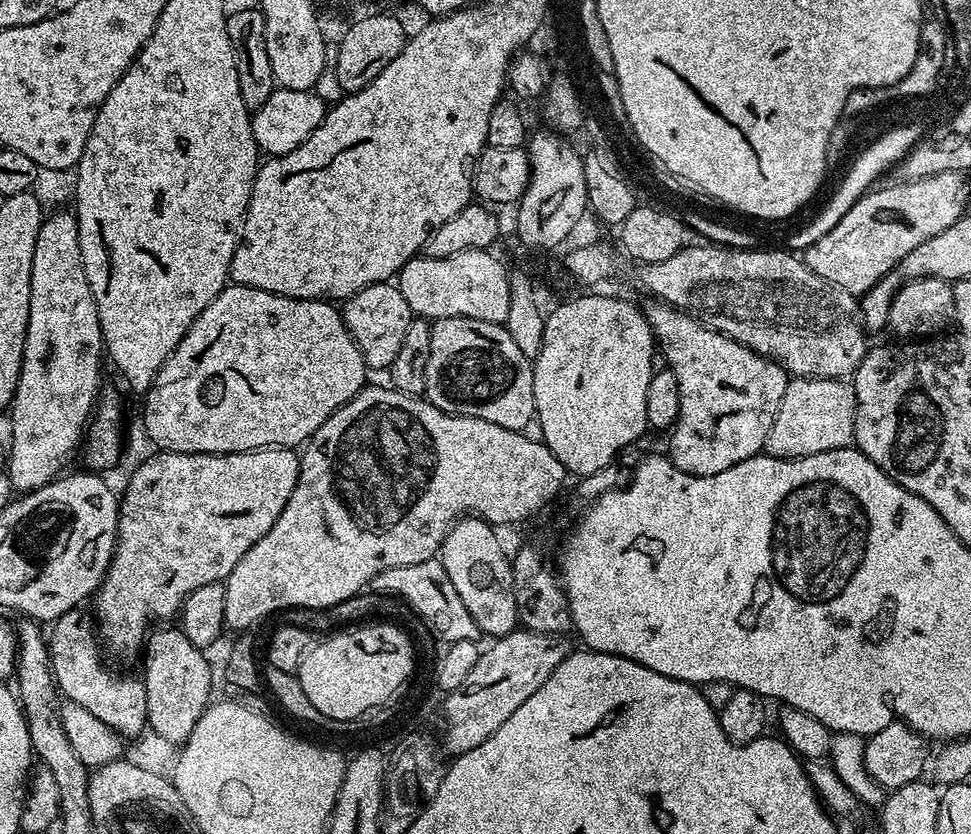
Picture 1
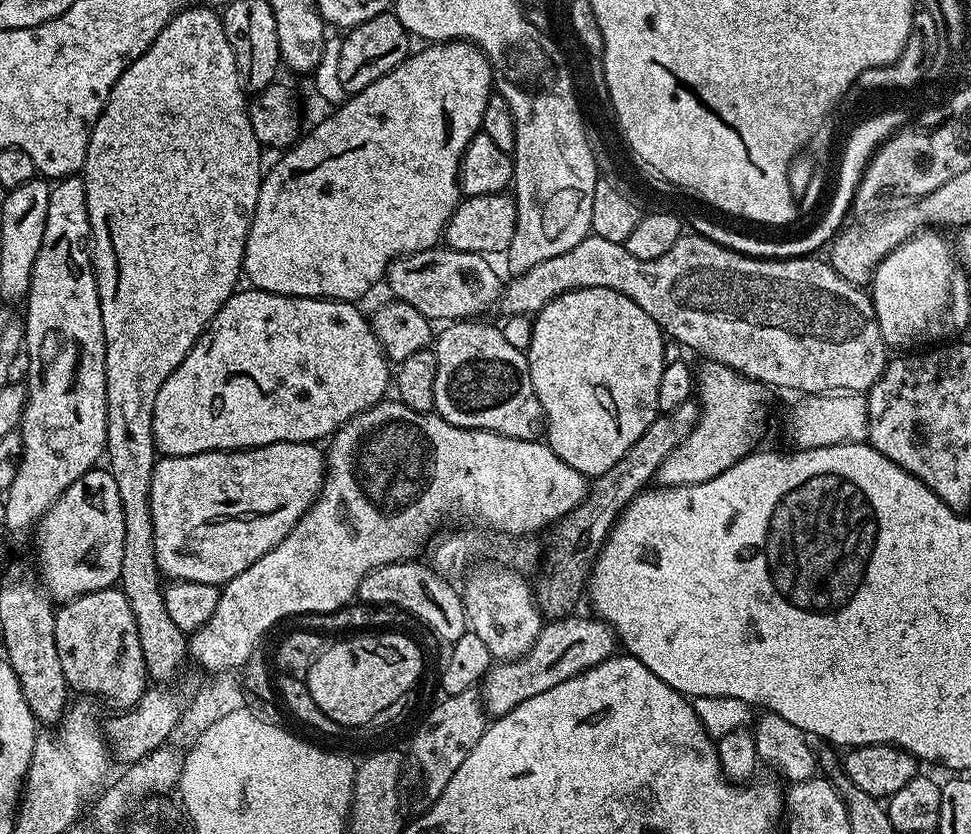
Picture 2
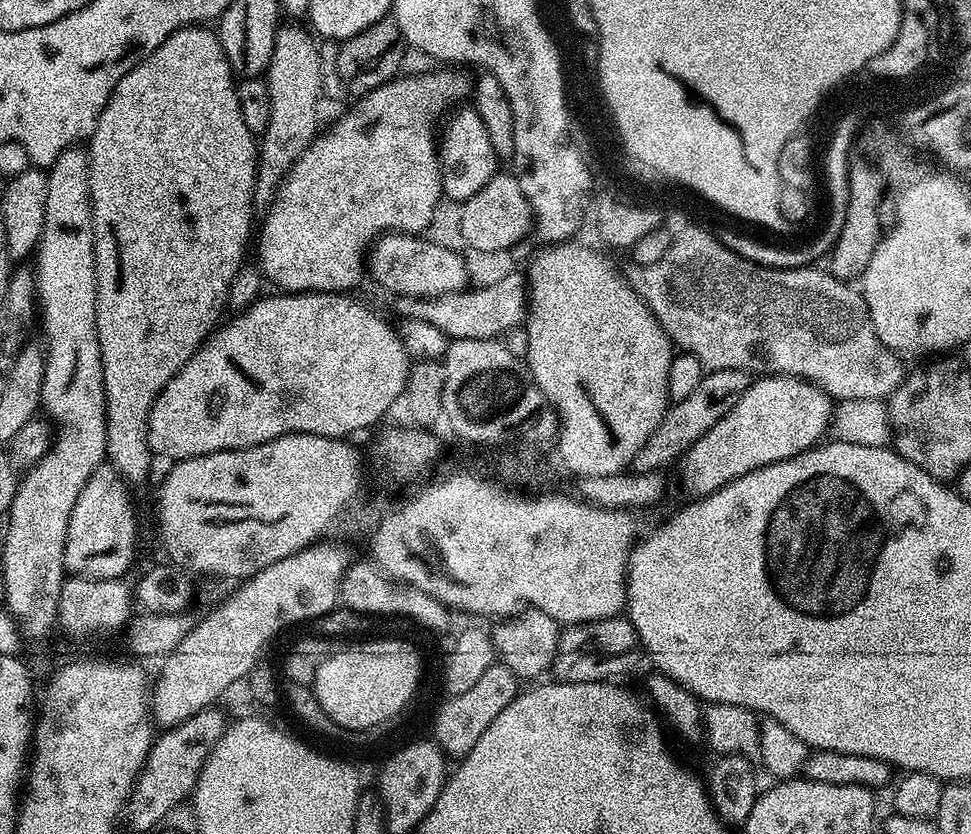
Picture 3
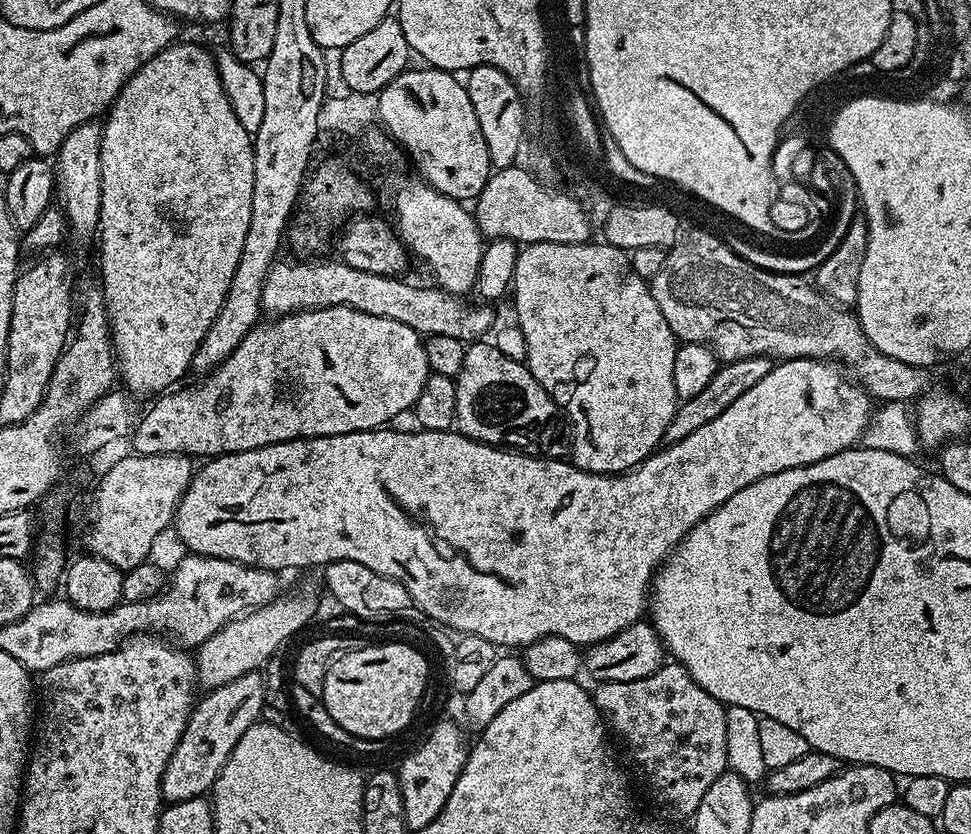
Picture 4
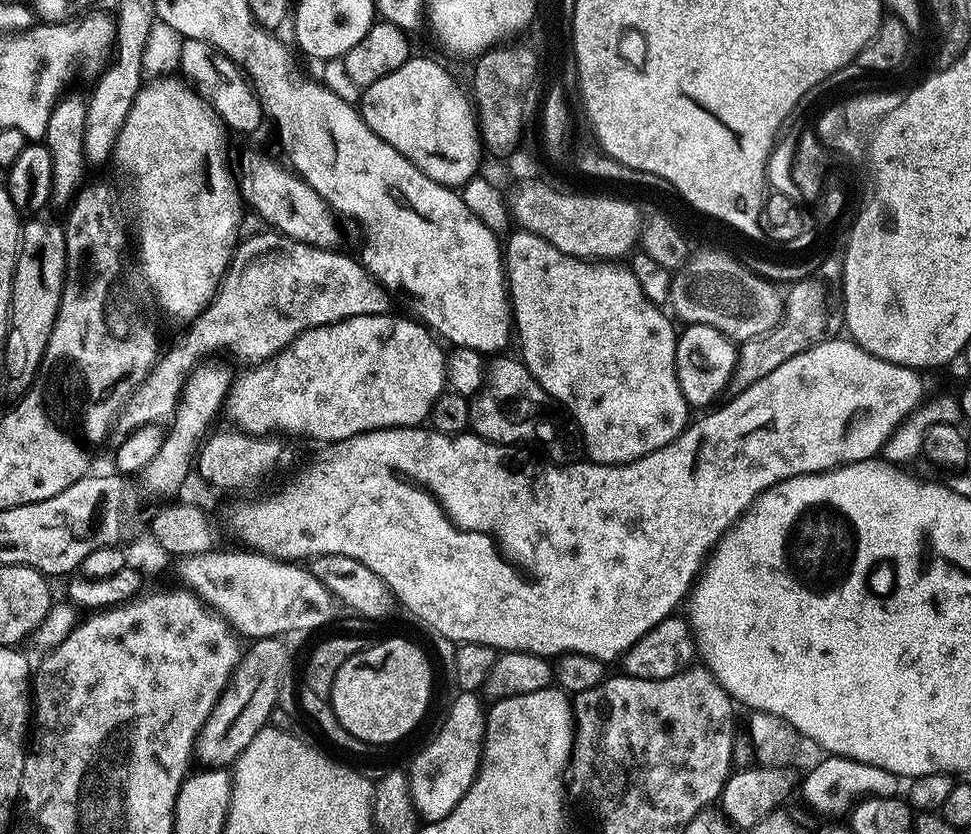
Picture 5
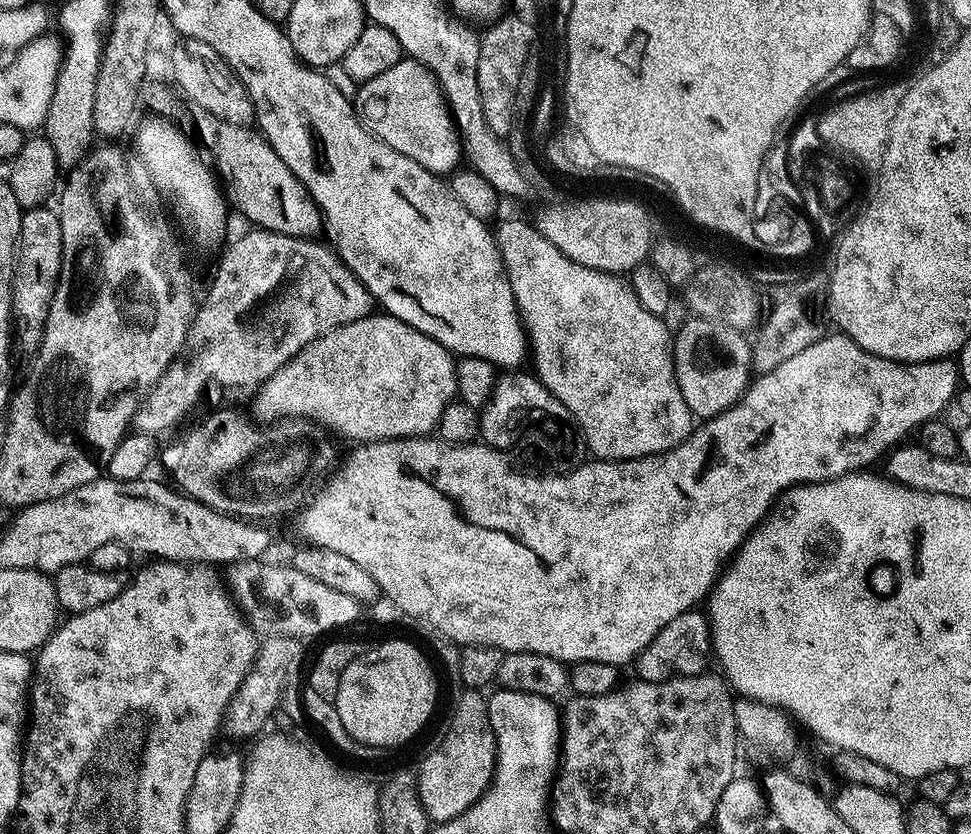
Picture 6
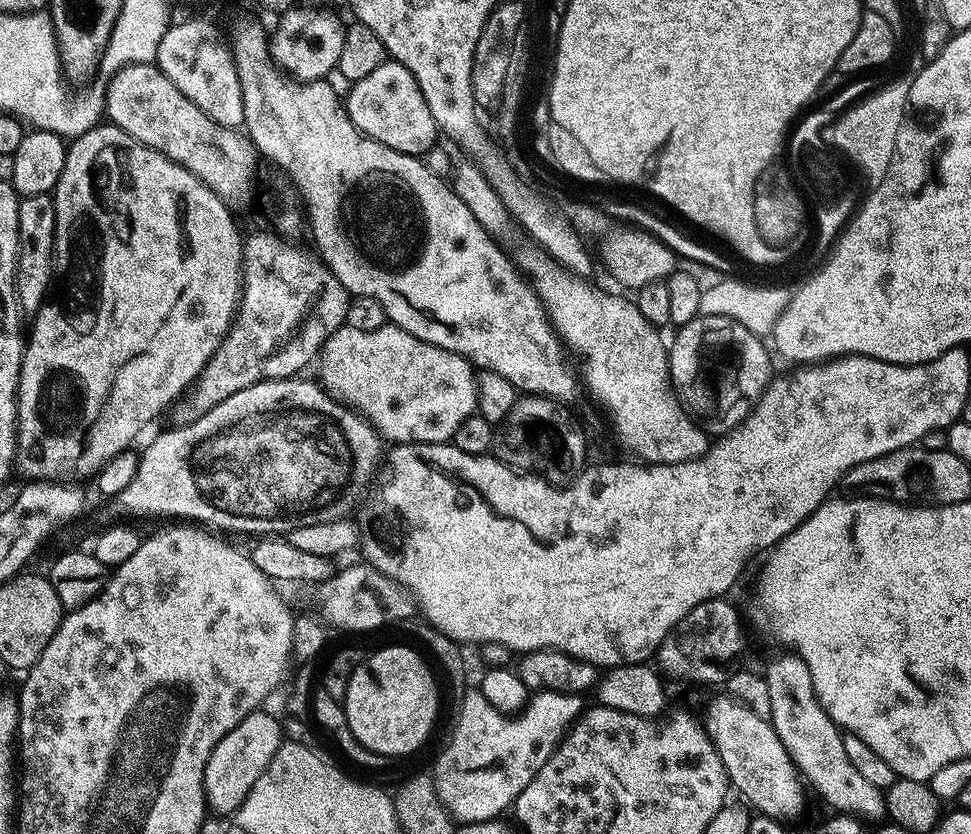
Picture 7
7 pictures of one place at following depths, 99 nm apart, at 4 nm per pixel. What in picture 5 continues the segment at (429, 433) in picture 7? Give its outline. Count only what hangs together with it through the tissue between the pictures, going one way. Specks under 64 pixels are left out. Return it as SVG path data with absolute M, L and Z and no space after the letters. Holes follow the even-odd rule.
M392 315L351 316L336 324L307 328L276 355L245 367L248 369L233 379L222 407L223 415L228 415L232 423L229 425L244 434L283 429L310 439L344 437L359 429L377 426L390 429L423 425L432 415L434 402L446 388L446 352L440 349L441 341L423 323Z

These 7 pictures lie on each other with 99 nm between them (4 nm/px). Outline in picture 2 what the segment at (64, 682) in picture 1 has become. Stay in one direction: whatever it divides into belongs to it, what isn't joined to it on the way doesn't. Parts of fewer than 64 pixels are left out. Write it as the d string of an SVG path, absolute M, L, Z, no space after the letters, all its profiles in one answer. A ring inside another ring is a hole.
M118 586L94 590L90 594L63 601L56 608L54 643L58 645L62 674L66 674L66 682L73 693L80 692L76 694L88 698L101 696L106 703L113 704L116 710L130 710L150 687L146 658L142 654L142 642L138 638L138 626L134 622L134 610L130 610L130 602Z

